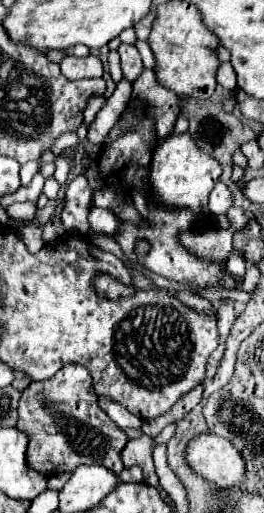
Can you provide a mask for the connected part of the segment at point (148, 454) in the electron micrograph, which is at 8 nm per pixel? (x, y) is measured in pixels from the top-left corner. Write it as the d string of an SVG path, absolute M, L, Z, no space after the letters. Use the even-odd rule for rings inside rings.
M142 435L140 439L128 439L120 457L124 465L140 465L144 469L144 479L148 485L160 487L158 475L152 465L152 439L148 435Z

